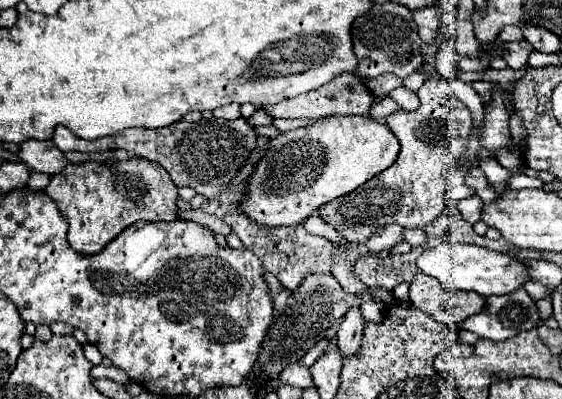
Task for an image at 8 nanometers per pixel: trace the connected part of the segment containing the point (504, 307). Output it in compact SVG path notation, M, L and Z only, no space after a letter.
M525 290L515 294L487 298L485 310L467 318L461 326L475 332L479 338L509 340L521 330L531 330L539 324L539 312L535 302Z

